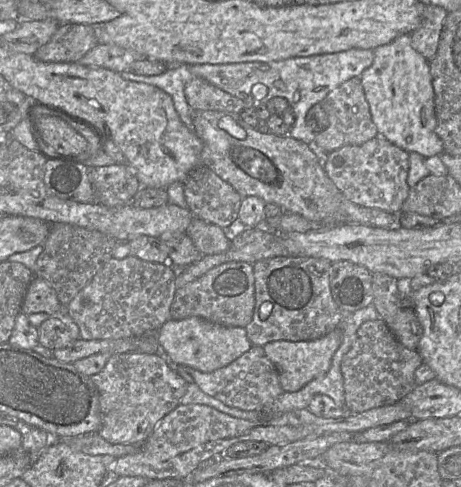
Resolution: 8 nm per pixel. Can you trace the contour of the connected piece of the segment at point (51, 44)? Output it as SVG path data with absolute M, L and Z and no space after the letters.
M60 24L51 39L41 46L34 58L42 62L78 62L98 45L94 26L87 24Z

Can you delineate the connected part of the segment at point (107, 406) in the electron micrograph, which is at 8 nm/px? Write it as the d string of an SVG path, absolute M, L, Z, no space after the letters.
M137 351L111 355L102 371L89 377L92 378L99 393L102 416L99 435L112 444L123 445L142 445L157 424L181 404L181 399L189 385L159 354Z

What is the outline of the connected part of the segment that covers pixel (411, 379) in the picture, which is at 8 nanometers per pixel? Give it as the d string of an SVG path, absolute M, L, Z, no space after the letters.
M381 318L364 322L341 362L346 411L358 414L400 401L417 386L415 371L422 363L419 352L402 345Z

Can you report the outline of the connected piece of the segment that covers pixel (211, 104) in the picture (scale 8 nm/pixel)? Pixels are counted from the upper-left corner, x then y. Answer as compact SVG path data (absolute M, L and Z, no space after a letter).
M194 77L185 85L185 96L193 110L228 111L240 114L245 102L208 81Z

